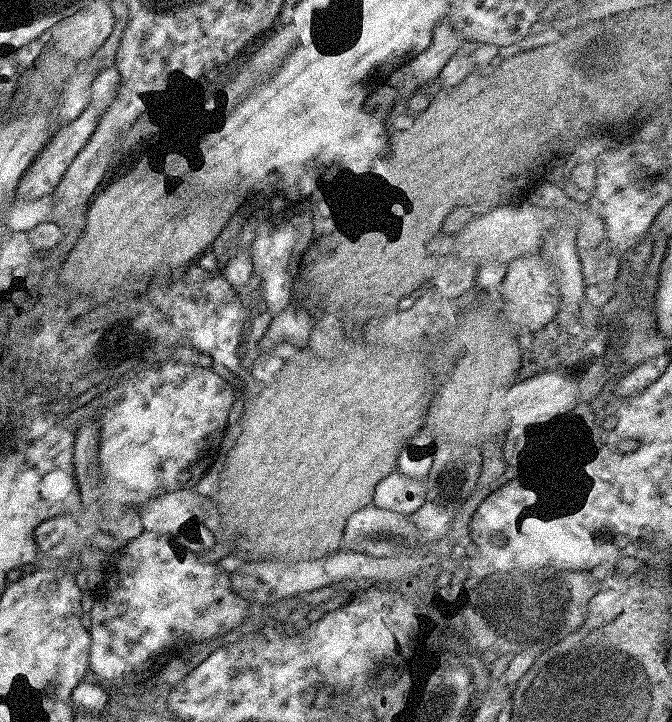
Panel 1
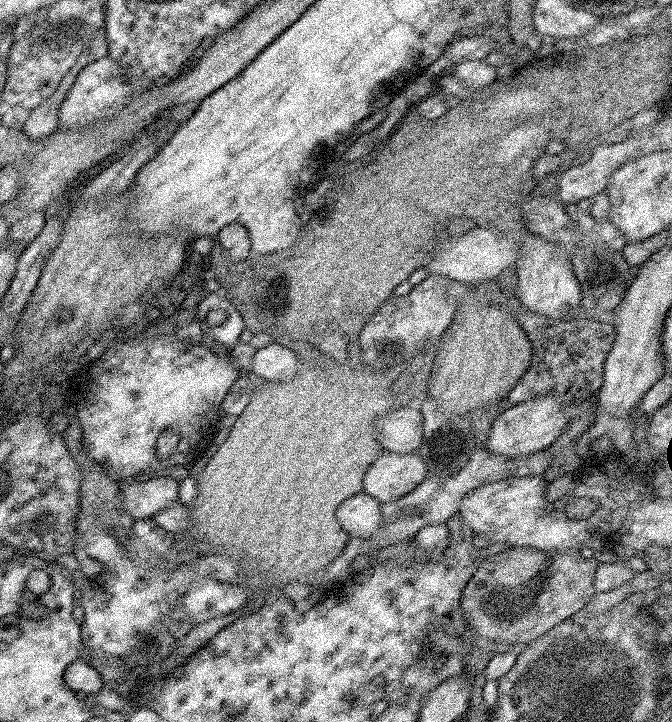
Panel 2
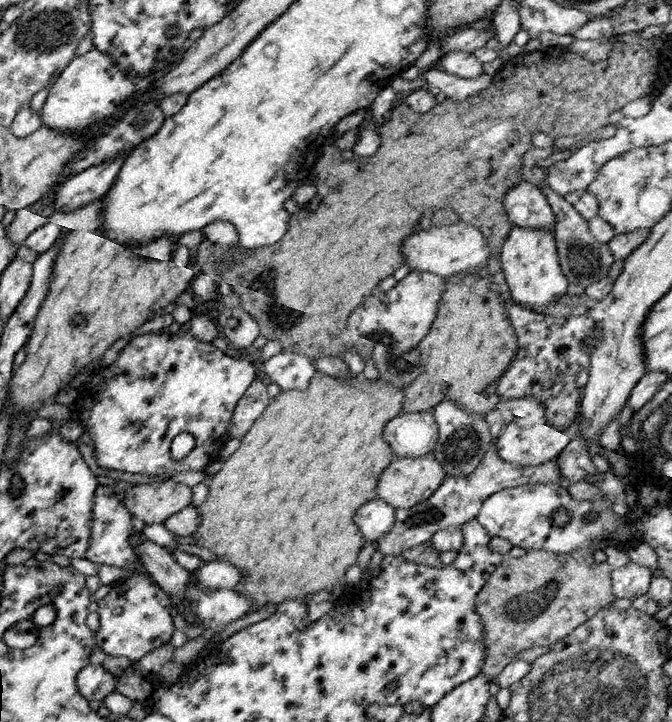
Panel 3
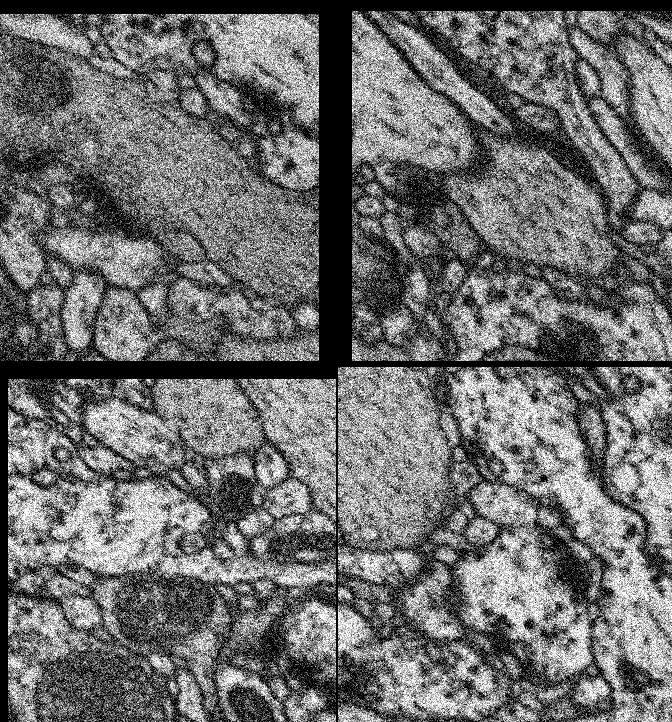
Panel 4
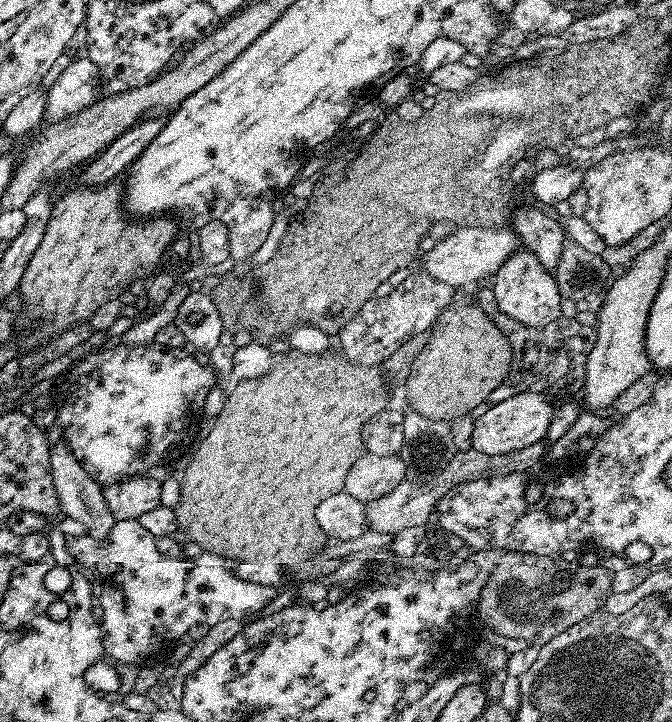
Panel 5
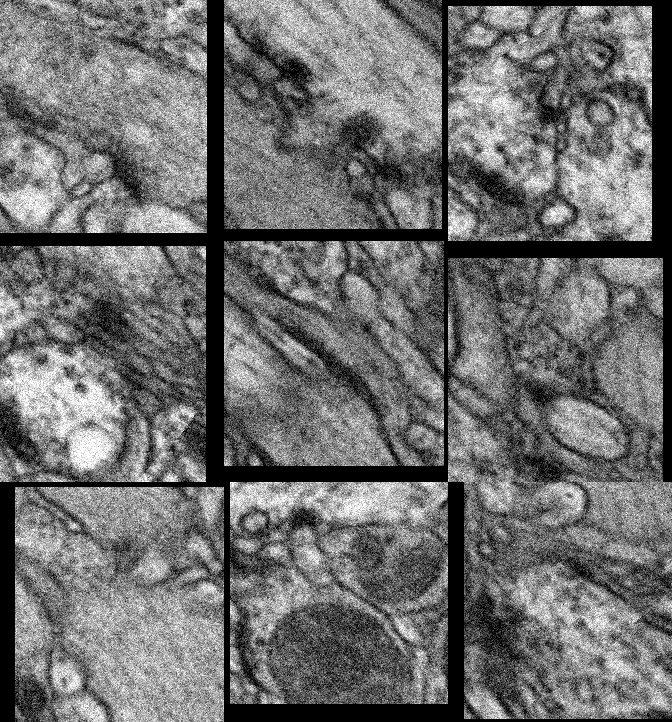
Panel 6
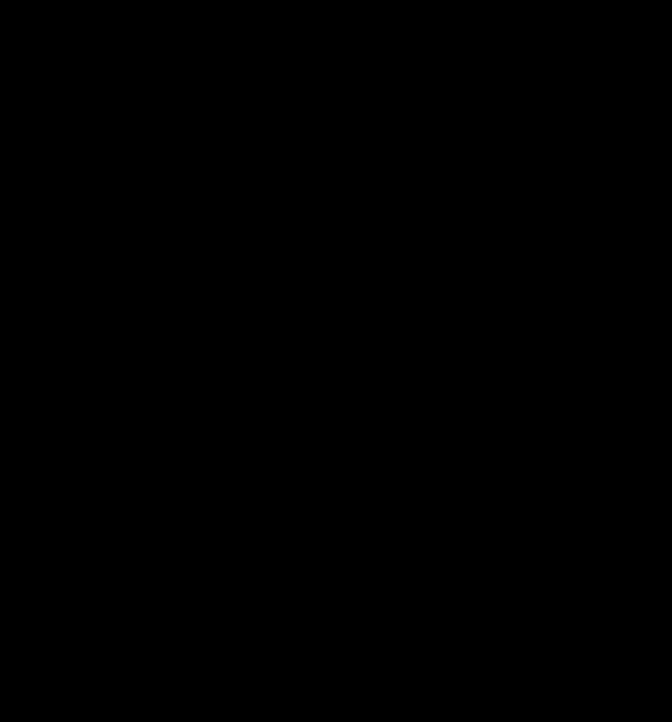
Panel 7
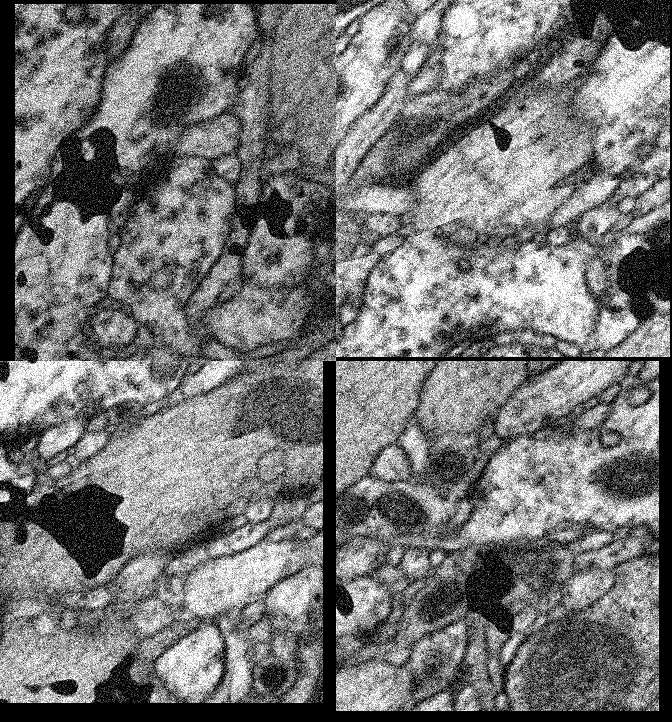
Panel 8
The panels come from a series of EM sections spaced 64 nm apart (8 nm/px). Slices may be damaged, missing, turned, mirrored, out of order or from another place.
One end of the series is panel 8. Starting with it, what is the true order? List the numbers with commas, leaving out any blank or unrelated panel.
8, 4, 1, 6, 5, 2, 3

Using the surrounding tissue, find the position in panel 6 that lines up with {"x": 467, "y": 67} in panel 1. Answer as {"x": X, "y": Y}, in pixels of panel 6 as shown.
{"x": 191, "y": 62}

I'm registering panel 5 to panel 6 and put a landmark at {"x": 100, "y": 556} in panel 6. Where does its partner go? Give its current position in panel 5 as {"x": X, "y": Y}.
{"x": 354, "y": 321}

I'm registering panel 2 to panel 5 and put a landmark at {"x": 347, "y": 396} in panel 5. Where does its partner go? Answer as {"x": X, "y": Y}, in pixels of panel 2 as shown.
{"x": 367, "y": 395}

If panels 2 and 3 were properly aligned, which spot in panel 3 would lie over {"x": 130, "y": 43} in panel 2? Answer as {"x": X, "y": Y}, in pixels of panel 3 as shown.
{"x": 116, "y": 38}

